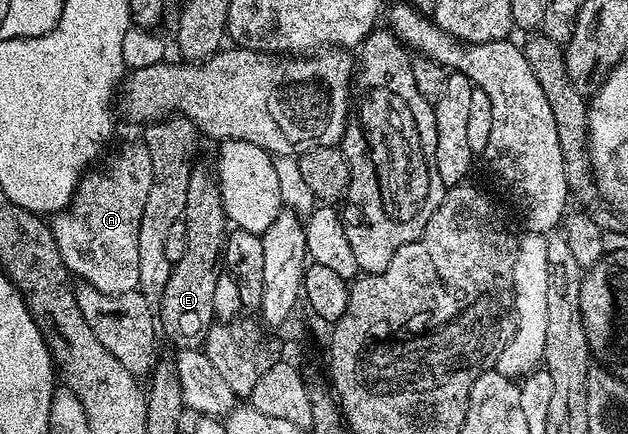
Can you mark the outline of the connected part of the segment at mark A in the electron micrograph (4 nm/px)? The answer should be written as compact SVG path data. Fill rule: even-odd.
M142 144L123 146L108 162L102 162L84 173L74 196L71 197L70 206L56 213L50 219L49 225L57 240L61 260L74 277L76 274L77 277L83 278L79 280L86 285L106 294L124 294L138 287L138 229L141 226L141 214L152 181L153 163L149 160L147 147Z

